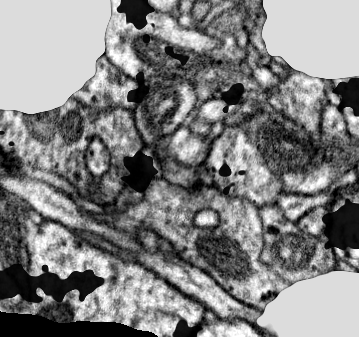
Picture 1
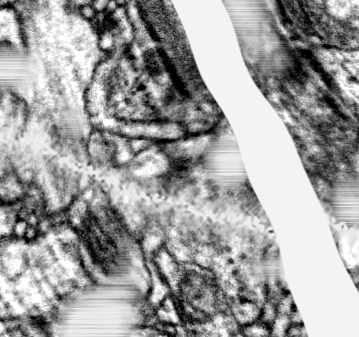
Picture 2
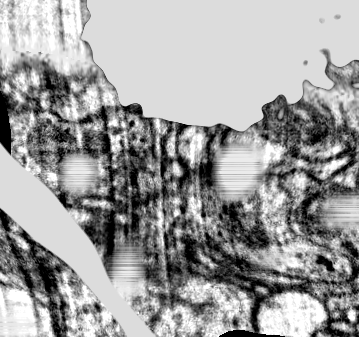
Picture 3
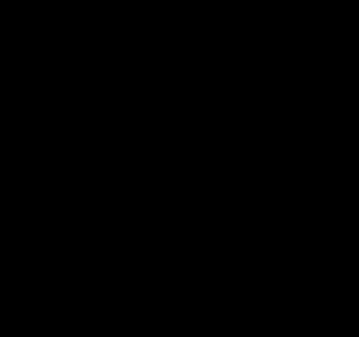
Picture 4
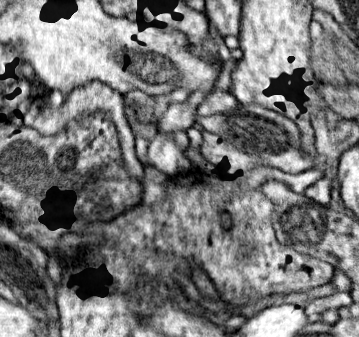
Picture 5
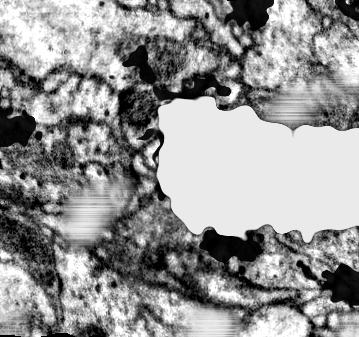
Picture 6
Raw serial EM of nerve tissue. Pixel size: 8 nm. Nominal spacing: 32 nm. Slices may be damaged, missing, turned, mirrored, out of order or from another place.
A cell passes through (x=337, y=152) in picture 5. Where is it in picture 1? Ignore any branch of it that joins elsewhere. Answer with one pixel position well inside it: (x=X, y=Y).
(x=333, y=126)

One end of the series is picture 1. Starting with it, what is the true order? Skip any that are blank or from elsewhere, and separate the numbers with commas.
1, 6, 3, 5, 2

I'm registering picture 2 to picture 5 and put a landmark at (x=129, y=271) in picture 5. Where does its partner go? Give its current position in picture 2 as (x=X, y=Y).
(x=315, y=117)

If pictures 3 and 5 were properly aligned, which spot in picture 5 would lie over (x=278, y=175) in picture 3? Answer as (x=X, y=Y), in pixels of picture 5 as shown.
(x=261, y=182)

